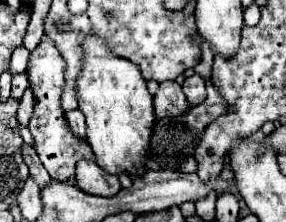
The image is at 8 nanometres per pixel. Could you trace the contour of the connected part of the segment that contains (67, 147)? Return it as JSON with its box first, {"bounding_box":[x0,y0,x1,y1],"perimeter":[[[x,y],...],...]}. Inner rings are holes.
{"bounding_box":[27,35,95,183],"perimeter":[[[47,35],[37,45],[37,49],[31,51],[29,65],[27,65],[27,79],[29,79],[29,87],[33,89],[33,97],[35,97],[35,109],[29,121],[29,131],[33,135],[33,149],[37,151],[43,167],[49,171],[49,175],[55,181],[61,181],[61,183],[69,181],[71,177],[75,177],[77,161],[81,161],[83,157],[95,159],[95,155],[85,139],[79,139],[71,133],[65,121],[65,113],[59,107],[63,85],[65,85],[65,61]]]}

